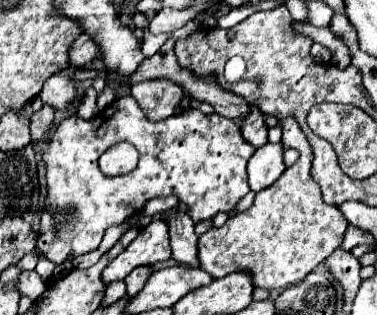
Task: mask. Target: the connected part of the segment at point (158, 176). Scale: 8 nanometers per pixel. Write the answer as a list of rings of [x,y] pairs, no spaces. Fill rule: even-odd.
[[[124,96],[114,100],[106,106],[98,116],[92,120],[82,120],[80,116],[72,116],[60,122],[56,132],[52,134],[46,150],[44,150],[44,164],[46,164],[46,182],[48,182],[48,196],[44,202],[42,222],[38,226],[38,246],[36,250],[44,254],[44,258],[62,264],[70,256],[80,256],[92,252],[100,246],[106,228],[122,224],[126,218],[138,214],[150,198],[156,196],[178,196],[180,202],[188,204],[188,214],[194,222],[214,218],[218,212],[232,212],[240,198],[250,192],[246,164],[248,158],[254,154],[254,146],[250,146],[242,134],[236,120],[224,118],[220,114],[206,116],[200,110],[184,110],[178,116],[170,116],[160,122],[152,122],[146,118],[142,108],[132,96]],[[118,142],[130,142],[140,152],[140,162],[136,170],[124,176],[104,176],[98,168],[98,158],[110,146]]]

